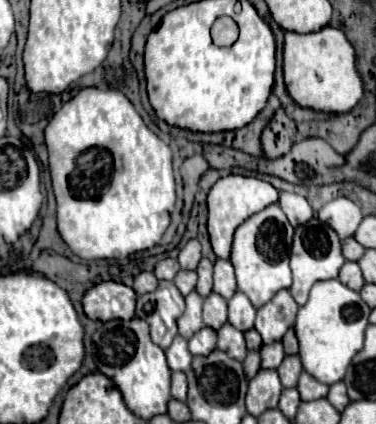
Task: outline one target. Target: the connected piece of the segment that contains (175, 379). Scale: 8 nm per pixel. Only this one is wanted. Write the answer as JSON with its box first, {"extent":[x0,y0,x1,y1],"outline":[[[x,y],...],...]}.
{"extent":[171,372,187,402],"outline":[[[183,372],[171,374],[171,396],[175,400],[181,400],[181,402],[187,400],[187,378]]]}

